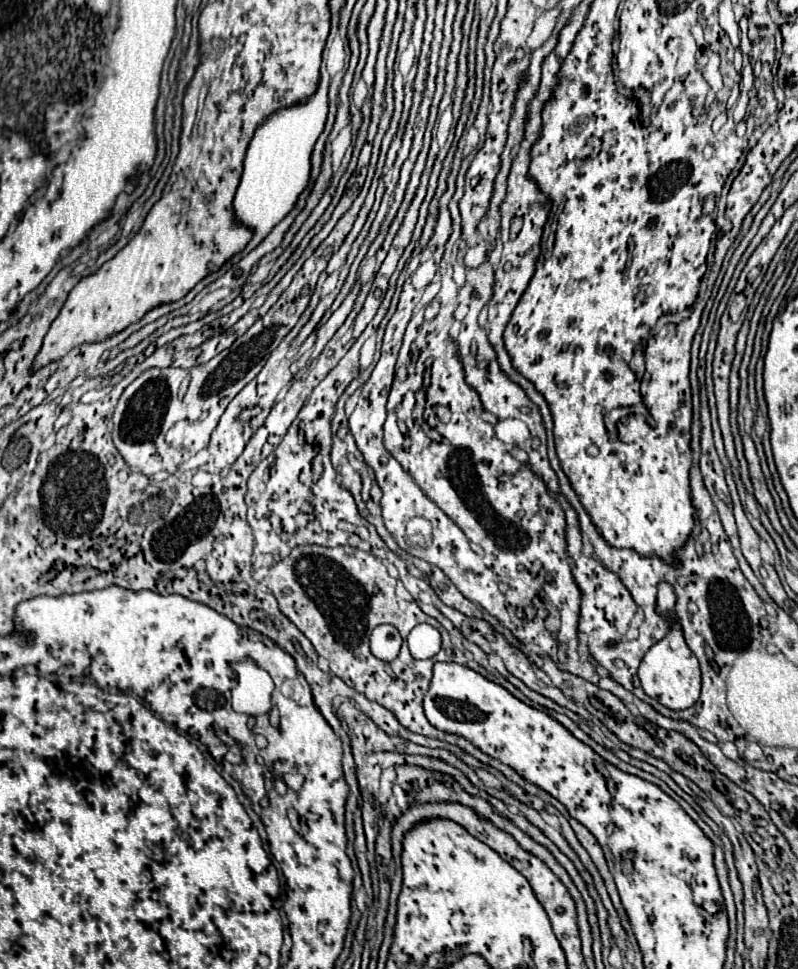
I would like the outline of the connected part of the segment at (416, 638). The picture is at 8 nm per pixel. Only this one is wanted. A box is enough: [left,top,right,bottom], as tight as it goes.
[408,623,442,659]

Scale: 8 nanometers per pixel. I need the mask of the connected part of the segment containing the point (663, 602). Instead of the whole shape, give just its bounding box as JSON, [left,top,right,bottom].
[658,583,676,613]

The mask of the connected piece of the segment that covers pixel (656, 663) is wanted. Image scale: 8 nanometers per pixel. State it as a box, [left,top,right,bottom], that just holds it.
[638,625,700,711]

